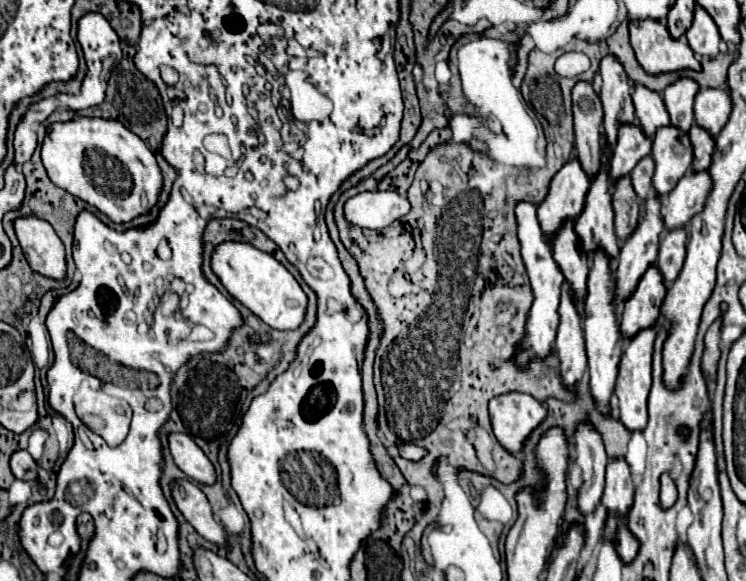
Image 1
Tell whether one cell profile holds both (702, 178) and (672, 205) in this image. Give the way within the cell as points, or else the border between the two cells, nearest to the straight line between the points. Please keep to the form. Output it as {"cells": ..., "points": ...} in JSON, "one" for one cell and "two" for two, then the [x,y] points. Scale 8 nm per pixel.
{"cells":"one","points":[[685,187]]}

